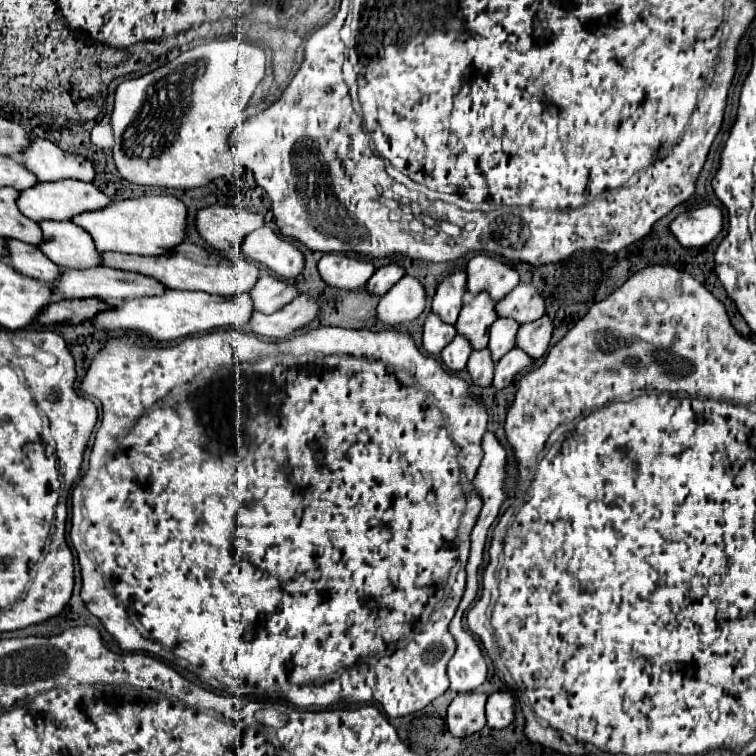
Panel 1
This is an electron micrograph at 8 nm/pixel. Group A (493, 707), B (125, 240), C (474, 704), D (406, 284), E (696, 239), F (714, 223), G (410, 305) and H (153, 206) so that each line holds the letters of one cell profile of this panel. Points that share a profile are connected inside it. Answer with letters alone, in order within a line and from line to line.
A
B H
C
D G
E F

